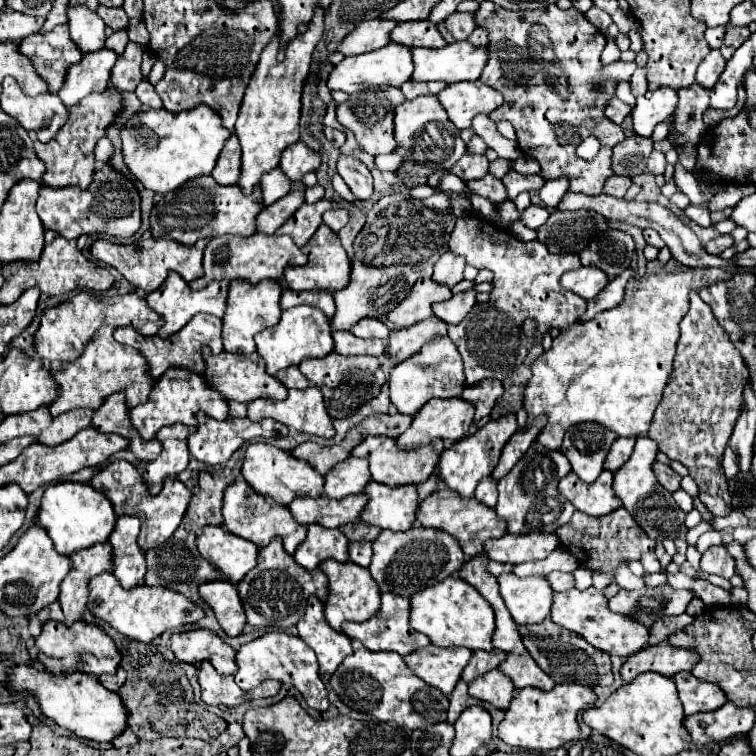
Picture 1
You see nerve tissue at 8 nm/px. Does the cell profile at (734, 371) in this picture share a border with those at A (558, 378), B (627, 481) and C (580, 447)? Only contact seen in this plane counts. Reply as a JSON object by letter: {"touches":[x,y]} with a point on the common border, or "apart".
{"A":{"touches":[673,357]},"B":{"touches":[655,440]},"C":"apart"}

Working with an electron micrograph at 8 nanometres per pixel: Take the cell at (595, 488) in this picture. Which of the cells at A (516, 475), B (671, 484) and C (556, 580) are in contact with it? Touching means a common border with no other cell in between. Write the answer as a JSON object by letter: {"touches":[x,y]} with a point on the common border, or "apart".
{"A":{"touches":[563,495]},"B":"apart","C":"apart"}

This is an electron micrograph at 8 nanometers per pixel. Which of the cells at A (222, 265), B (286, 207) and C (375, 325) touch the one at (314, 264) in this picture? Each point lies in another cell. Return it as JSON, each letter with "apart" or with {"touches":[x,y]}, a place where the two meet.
{"A":{"touches":[297,264]},"B":"apart","C":"apart"}

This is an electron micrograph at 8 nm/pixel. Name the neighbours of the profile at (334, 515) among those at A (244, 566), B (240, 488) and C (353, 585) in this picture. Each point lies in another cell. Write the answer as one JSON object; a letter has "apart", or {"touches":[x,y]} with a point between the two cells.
{"A":"apart","B":{"touches":[294,518]},"C":"apart"}

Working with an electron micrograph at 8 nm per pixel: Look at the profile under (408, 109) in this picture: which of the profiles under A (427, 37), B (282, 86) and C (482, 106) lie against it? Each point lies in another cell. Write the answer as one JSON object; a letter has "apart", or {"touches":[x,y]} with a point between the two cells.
{"A":"apart","B":"apart","C":{"touches":[447,114]}}

